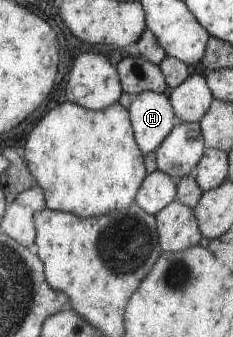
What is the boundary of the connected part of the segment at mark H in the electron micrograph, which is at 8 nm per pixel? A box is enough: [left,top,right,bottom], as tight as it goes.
[128,92,180,154]

